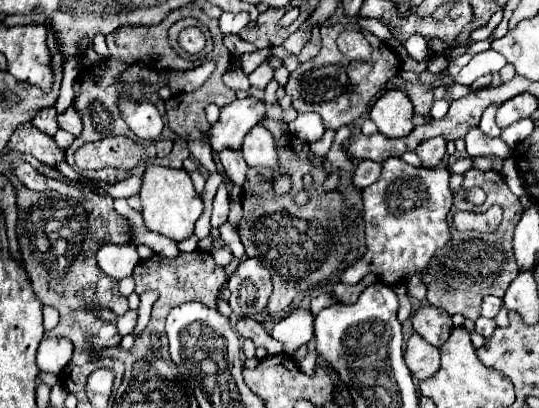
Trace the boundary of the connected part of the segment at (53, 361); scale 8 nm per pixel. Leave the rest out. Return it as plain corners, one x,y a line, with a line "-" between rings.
44,338
38,348
36,364
42,372
60,374
64,366
70,362
73,350
73,344
67,338

